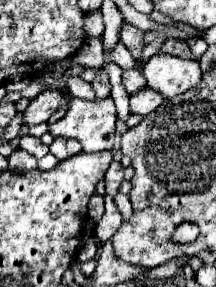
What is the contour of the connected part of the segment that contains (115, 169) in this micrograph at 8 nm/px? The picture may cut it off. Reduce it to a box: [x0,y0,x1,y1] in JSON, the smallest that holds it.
[104,162,124,198]

